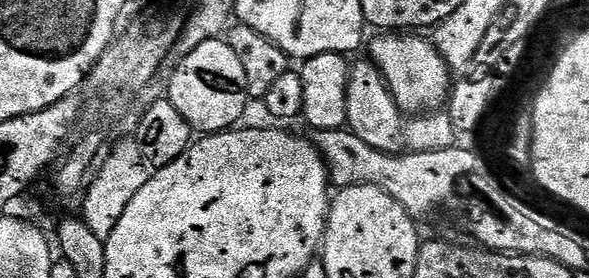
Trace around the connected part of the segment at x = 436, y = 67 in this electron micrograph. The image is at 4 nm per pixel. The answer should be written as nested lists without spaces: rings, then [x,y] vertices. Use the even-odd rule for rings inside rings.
[[[379,33],[376,39],[371,43],[371,52],[369,58],[375,64],[375,68],[381,72],[383,79],[387,82],[387,88],[390,89],[395,104],[399,110],[404,113],[431,113],[436,109],[442,108],[446,104],[453,86],[452,68],[447,66],[443,59],[443,54],[435,48],[434,42],[422,39],[419,33]]]

